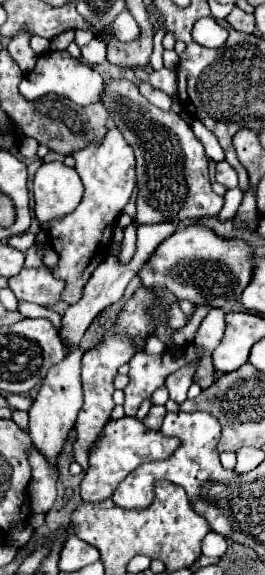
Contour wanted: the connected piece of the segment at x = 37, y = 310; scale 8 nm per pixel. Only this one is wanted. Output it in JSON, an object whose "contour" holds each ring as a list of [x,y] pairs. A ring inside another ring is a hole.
{"contour":[[[19,301],[18,311],[27,318],[47,318],[53,322],[55,330],[61,334],[63,330],[63,322],[61,322],[61,314],[57,314],[46,307],[37,304]]]}

